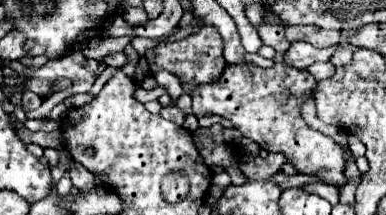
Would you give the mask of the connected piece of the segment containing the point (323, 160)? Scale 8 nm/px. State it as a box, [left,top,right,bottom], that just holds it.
[192,63,344,185]

